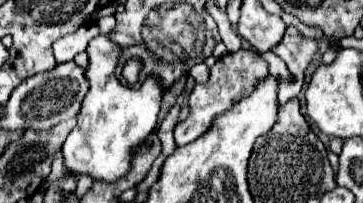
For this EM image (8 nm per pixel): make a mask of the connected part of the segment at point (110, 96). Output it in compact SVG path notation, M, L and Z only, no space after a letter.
M95 36L87 46L89 66L85 80L89 90L83 98L77 126L71 130L63 144L65 166L75 174L89 174L95 180L115 182L129 170L131 148L139 146L157 126L157 114L163 100L163 84L157 76L149 76L139 88L125 86L117 80L115 68L119 64L123 46L113 42L109 36Z

